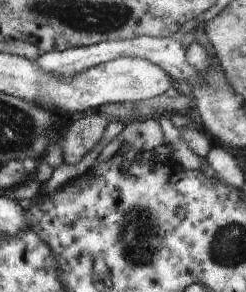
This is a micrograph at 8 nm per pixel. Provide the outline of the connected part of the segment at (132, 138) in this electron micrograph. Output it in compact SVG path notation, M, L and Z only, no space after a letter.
M152 117L127 123L120 136L123 145L131 145L140 151L153 151L166 144L159 123Z

